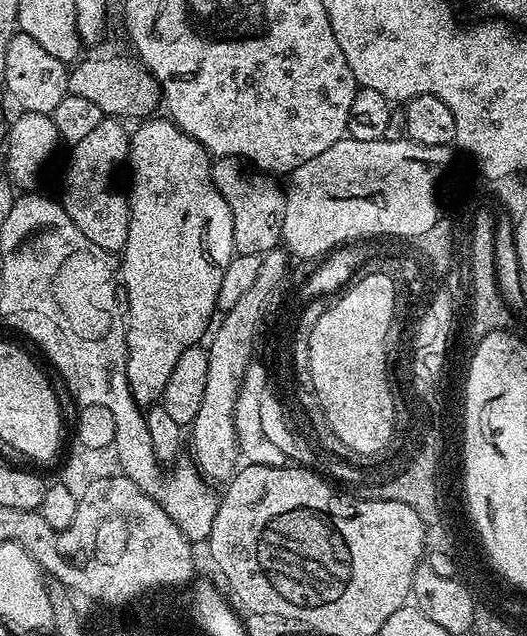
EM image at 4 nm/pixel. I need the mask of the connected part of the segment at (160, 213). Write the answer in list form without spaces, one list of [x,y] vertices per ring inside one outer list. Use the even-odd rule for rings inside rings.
[[[150,117],[150,122],[145,122],[137,131],[132,131],[128,139],[127,167],[129,166],[129,206],[127,205],[127,221],[125,223],[123,245],[119,250],[119,286],[123,291],[123,302],[127,307],[127,321],[125,324],[125,371],[127,372],[127,384],[131,396],[137,405],[148,408],[160,403],[163,392],[167,386],[167,379],[171,376],[175,363],[179,356],[187,348],[198,345],[202,341],[205,329],[209,326],[209,317],[217,310],[217,293],[219,292],[219,270],[213,267],[211,259],[205,255],[205,238],[209,242],[217,242],[220,238],[228,239],[233,228],[233,217],[229,206],[221,198],[220,192],[215,188],[211,173],[211,162],[207,157],[204,146],[200,146],[194,138],[187,136],[168,117]]]

